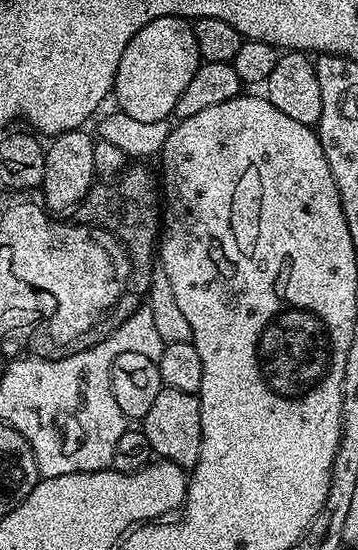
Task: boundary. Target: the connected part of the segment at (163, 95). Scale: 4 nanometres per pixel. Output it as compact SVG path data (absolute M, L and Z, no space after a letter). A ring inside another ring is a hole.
M163 16L154 18L126 46L122 62L118 62L116 87L114 89L115 107L139 118L142 122L168 120L176 111L178 94L186 90L190 78L201 66L198 42L194 38L192 24L183 16Z

